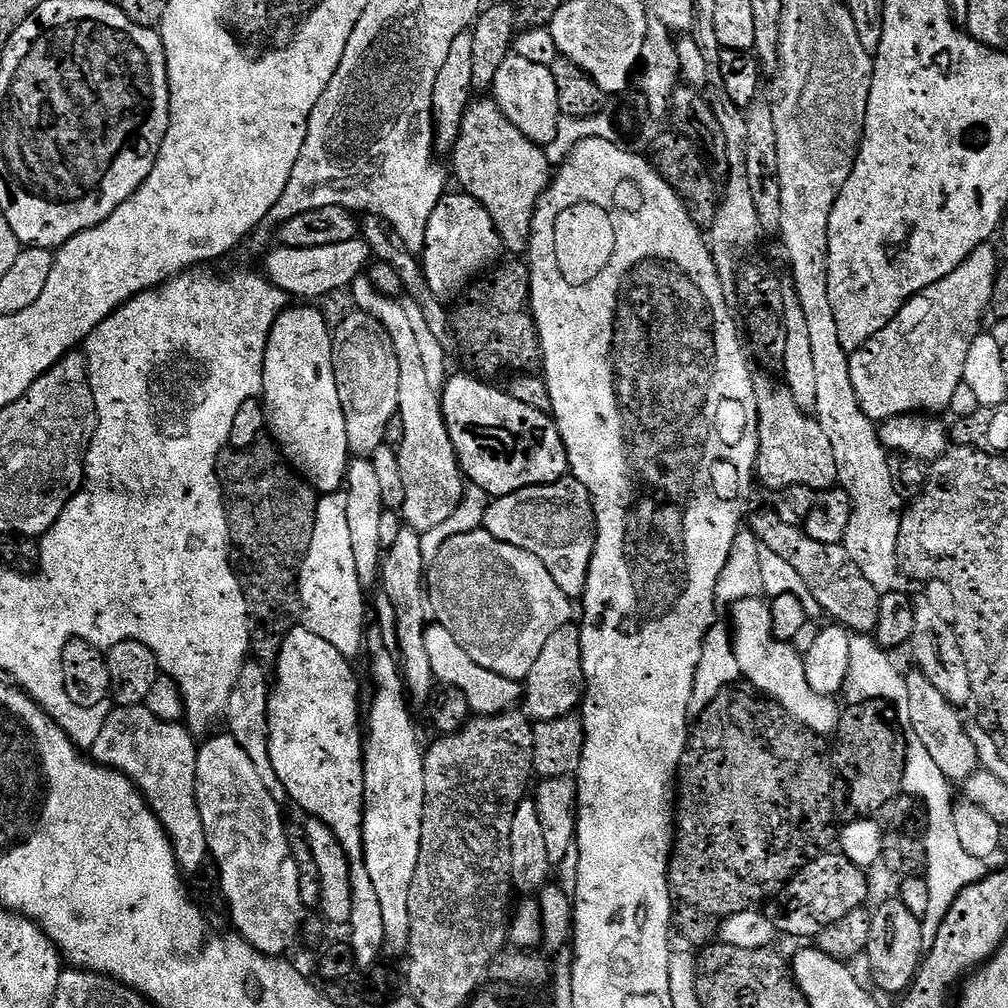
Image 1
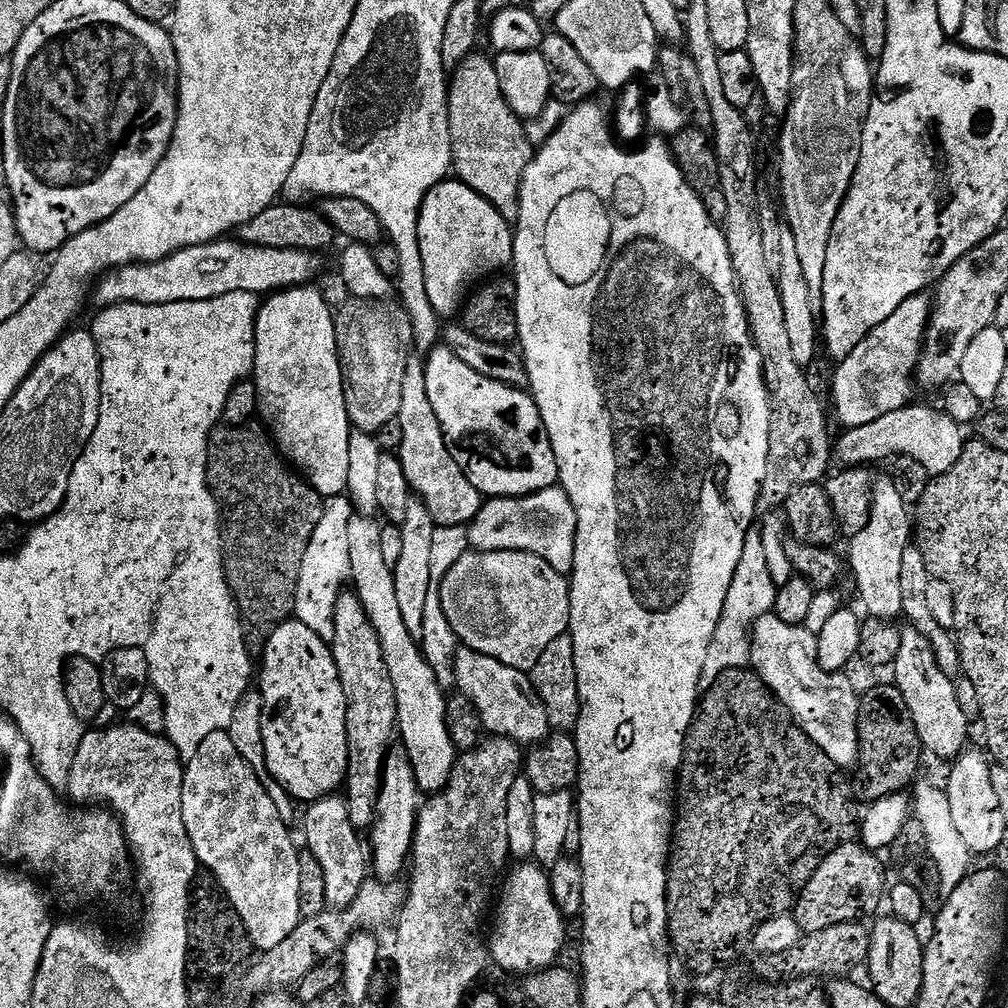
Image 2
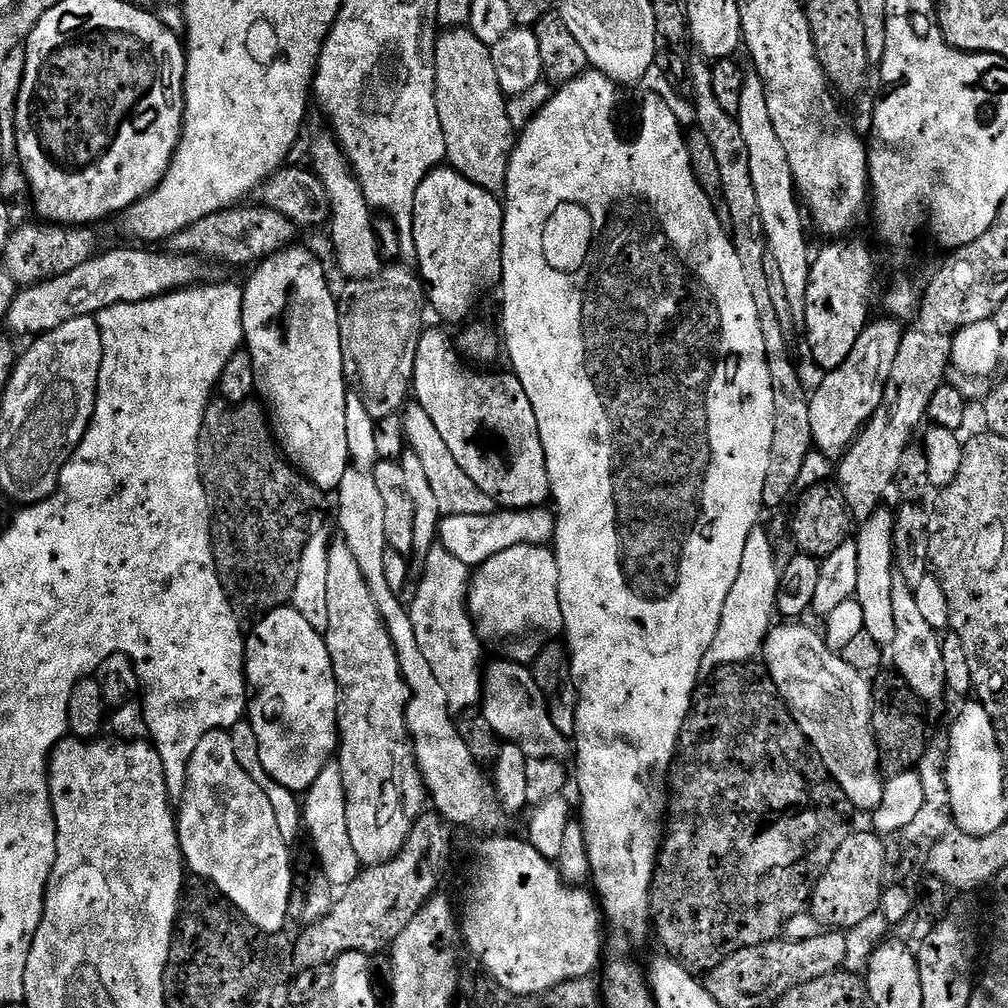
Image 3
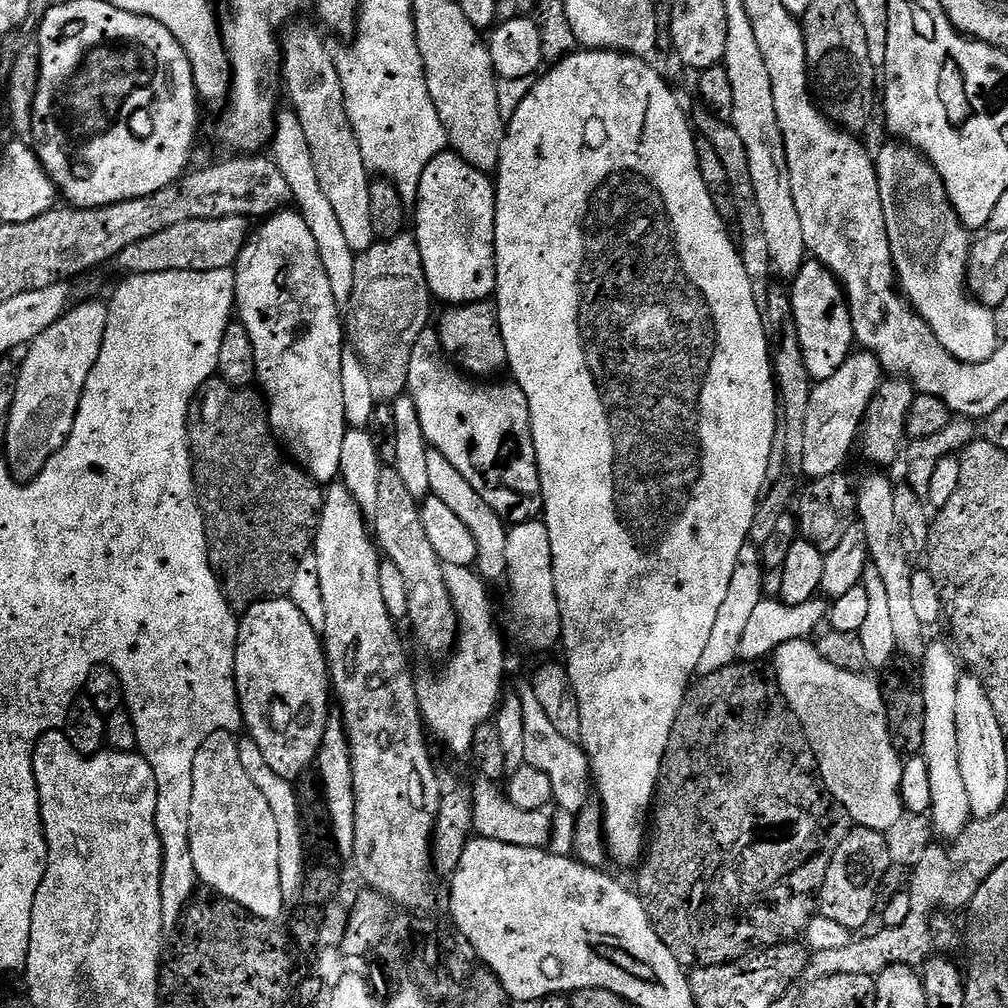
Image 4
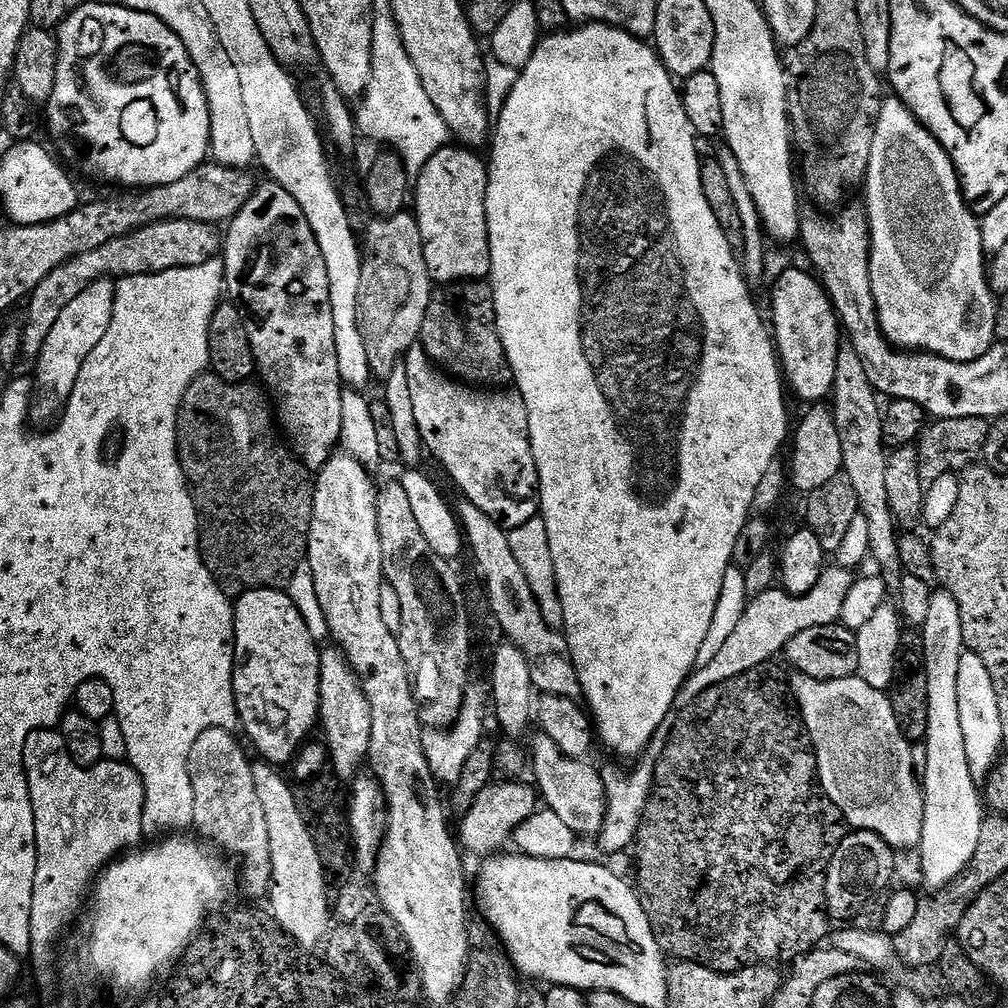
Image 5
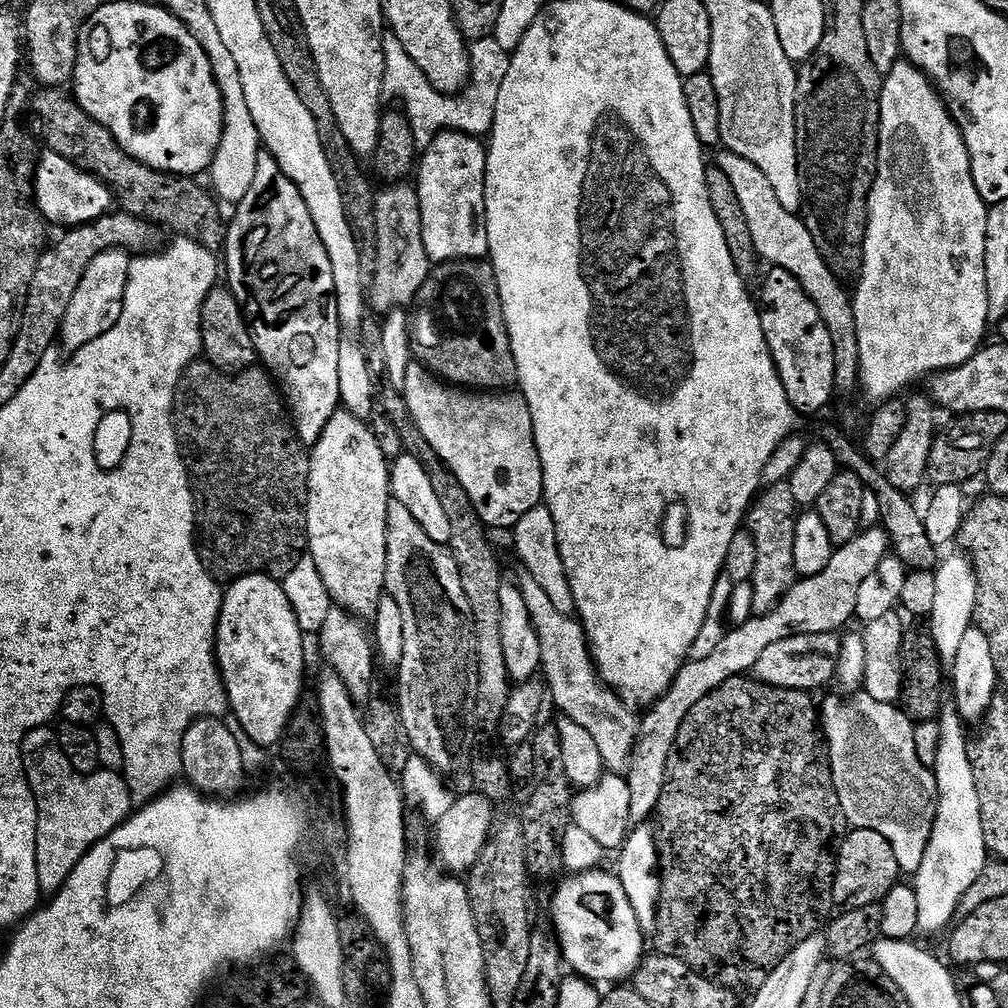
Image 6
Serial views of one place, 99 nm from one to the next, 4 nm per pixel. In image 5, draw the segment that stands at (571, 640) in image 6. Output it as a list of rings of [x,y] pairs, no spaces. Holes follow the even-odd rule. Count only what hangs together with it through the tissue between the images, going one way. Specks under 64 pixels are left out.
[[[460,498],[454,504],[454,512],[460,521],[462,534],[466,539],[466,548],[476,559],[476,568],[484,579],[484,592],[488,595],[488,608],[496,619],[496,624],[505,632],[507,643],[522,650],[530,666],[530,682],[537,693],[545,696],[565,696],[574,701],[581,699],[580,679],[570,654],[568,639],[563,631],[552,628],[542,618],[530,582],[510,550],[508,532],[494,518],[490,518],[478,506],[469,500]],[[458,501],[458,502],[457,502]]]

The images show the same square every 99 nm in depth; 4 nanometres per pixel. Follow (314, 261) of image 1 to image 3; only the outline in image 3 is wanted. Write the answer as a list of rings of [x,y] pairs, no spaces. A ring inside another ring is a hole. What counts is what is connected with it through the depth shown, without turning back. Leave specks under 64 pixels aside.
[[[132,247],[136,248],[112,248],[109,252],[101,251],[86,262],[82,262],[82,266],[74,266],[74,270],[70,270],[70,274],[62,274],[53,280],[44,280],[41,284],[33,284],[17,291],[14,302],[8,311],[6,327],[20,336],[35,338],[62,326],[62,322],[70,322],[70,318],[97,317],[102,310],[106,310],[110,306],[133,304],[143,300],[152,300],[156,296],[167,296],[170,292],[180,292],[209,279],[209,265],[198,256],[181,256],[168,250],[165,252],[143,252],[140,249],[143,247]]]

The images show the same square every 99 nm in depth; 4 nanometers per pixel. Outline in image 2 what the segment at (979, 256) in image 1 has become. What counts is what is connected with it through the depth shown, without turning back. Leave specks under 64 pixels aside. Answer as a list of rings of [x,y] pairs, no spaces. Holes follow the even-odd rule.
[[[928,294],[906,298],[906,302],[902,302],[902,306],[898,306],[898,310],[894,310],[894,314],[890,314],[890,318],[886,318],[886,322],[882,322],[873,332],[869,332],[868,337],[866,337],[862,343],[858,346],[854,346],[854,350],[850,350],[850,354],[845,360],[839,361],[839,363],[835,365],[836,373],[832,376],[832,404],[830,400],[830,408],[831,411],[832,408],[836,411],[836,416],[844,423],[843,427],[845,429],[866,426],[866,422],[874,422],[874,418],[882,418],[882,414],[890,414],[890,410],[905,408],[906,405],[910,403],[910,396],[908,396],[908,380],[910,384],[916,370],[916,361],[920,359],[920,349],[924,347],[924,332],[928,328],[928,317],[932,314],[933,303],[933,297]]]

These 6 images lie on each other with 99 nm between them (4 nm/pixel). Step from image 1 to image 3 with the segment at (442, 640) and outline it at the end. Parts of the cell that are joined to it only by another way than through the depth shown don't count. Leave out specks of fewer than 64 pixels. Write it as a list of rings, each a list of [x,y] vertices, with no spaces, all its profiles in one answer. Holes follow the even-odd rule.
[[[499,658],[487,665],[483,673],[482,711],[486,722],[494,726],[501,741],[517,744],[529,760],[550,758],[561,762],[570,756],[569,737],[563,736],[554,726],[554,718],[548,713],[548,703],[532,676],[531,667],[518,664],[515,660]]]

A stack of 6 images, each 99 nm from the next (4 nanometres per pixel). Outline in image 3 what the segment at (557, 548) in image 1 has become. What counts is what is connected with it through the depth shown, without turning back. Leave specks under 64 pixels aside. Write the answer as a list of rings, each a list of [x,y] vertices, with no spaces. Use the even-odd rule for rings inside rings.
[[[541,506],[538,508],[497,510],[485,516],[478,514],[445,516],[440,521],[438,542],[454,554],[459,561],[469,566],[479,566],[485,564],[490,558],[494,558],[494,554],[502,554],[502,550],[510,550],[510,546],[551,545],[555,534],[555,515],[547,507]]]

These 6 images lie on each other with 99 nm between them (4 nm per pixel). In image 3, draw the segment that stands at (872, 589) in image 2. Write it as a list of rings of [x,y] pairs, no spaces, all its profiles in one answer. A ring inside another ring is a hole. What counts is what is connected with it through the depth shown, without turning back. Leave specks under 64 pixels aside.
[[[884,506],[877,508],[876,512],[870,519],[863,521],[863,523],[859,525],[860,536],[857,535],[854,540],[858,548],[858,586],[854,598],[862,606],[864,630],[870,634],[870,638],[874,638],[874,642],[878,642],[882,646],[891,646],[891,644],[894,642],[894,638],[896,637],[894,634],[894,578],[896,577],[897,573],[894,571],[894,565],[896,563],[896,550],[892,545],[892,526],[894,523],[894,516],[891,511],[887,512],[886,508],[887,507]]]

